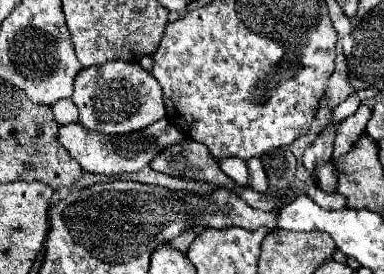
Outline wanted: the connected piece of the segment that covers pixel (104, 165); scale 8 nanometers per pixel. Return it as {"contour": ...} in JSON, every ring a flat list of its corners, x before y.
{"contour":[[166,117,156,121,154,125,148,125,146,129,140,129,138,133,122,135,122,137,110,137,104,133,94,133,80,123,74,125,60,125,58,129,58,143,80,163,80,167,88,173,104,173,110,177,118,177,120,173,136,173,144,165,152,161,166,145,180,143,184,139,184,133,178,131,176,125,172,125]]}

